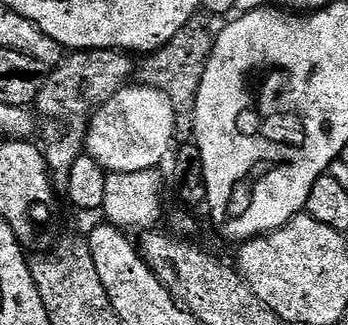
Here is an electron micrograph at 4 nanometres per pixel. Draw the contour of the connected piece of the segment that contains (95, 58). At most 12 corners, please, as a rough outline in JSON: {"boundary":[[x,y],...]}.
{"boundary":[[117,49],[64,56],[33,106],[67,117],[49,157],[80,155],[89,118],[132,80],[137,65]]}

